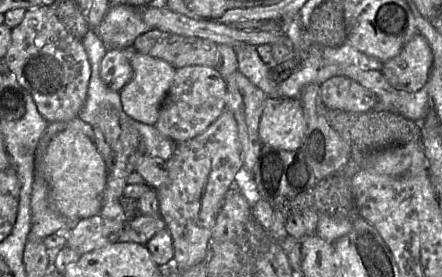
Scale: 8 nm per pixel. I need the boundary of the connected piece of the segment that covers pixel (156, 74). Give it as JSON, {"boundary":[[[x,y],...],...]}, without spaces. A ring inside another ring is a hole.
{"boundary":[[[132,46],[123,50],[131,64],[133,75],[119,91],[122,109],[126,115],[138,122],[155,125],[161,104],[173,81],[176,69],[164,60],[136,51]]]}

